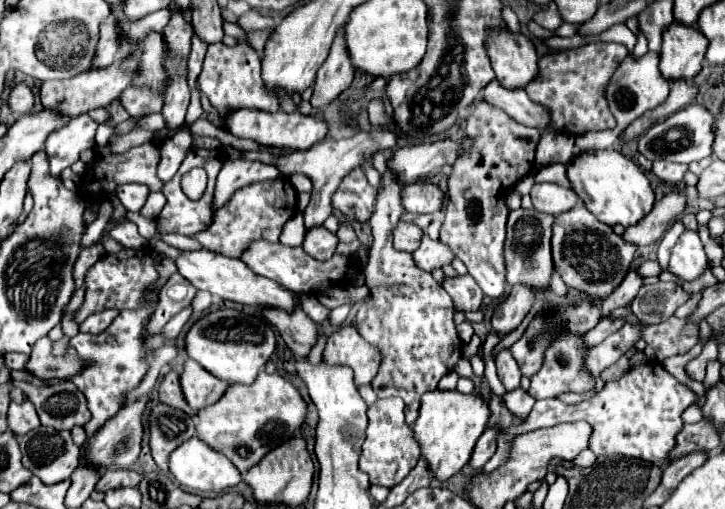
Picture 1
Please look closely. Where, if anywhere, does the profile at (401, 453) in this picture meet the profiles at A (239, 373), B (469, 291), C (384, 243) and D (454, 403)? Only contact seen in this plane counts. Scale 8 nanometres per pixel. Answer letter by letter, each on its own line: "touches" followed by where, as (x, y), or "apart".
A: apart
B: apart
C: touches (402, 402)
D: touches (415, 440)

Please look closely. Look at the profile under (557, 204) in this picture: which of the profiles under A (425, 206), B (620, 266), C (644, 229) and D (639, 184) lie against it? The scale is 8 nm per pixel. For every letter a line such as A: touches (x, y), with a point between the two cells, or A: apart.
A: apart
B: touches (567, 211)
C: apart
D: touches (575, 193)

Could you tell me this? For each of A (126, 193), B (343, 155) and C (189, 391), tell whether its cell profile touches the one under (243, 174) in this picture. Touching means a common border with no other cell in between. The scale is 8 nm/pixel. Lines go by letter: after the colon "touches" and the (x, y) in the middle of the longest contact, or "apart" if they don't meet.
A: apart
B: touches (258, 161)
C: apart

